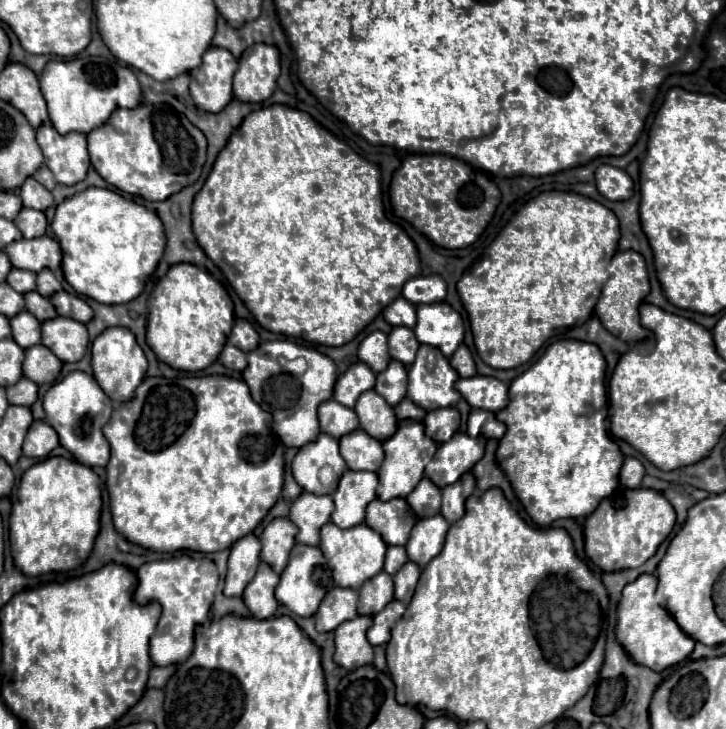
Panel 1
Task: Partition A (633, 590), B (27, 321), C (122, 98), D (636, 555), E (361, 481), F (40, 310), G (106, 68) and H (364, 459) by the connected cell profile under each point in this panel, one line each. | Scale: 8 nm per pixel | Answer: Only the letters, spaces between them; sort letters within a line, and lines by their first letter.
A
B
C G
D
E
F
H

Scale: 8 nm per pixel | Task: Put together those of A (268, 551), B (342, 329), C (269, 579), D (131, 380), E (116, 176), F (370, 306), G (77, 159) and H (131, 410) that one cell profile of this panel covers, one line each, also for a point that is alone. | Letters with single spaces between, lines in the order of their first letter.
A
B F
C
D
E
G
H

